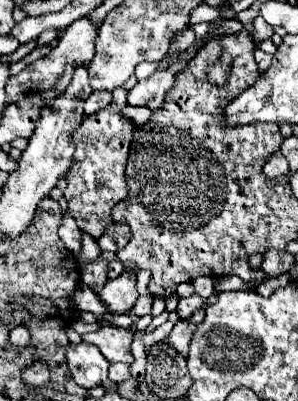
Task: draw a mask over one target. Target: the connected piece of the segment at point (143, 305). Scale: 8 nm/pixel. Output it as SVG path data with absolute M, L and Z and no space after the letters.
M142 295L142 297L138 297L136 305L132 307L132 313L142 317L142 315L150 315L150 309L152 309L152 297L150 295Z

